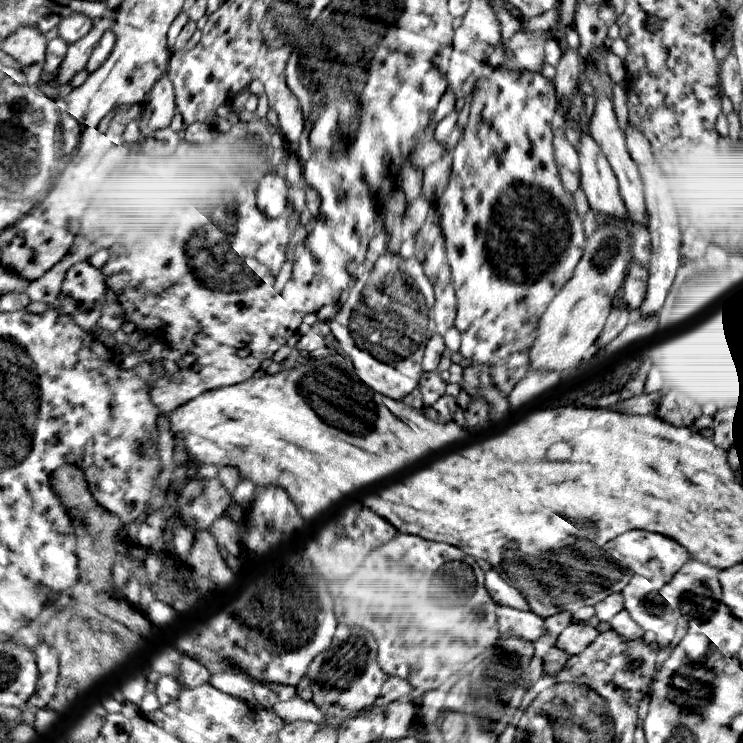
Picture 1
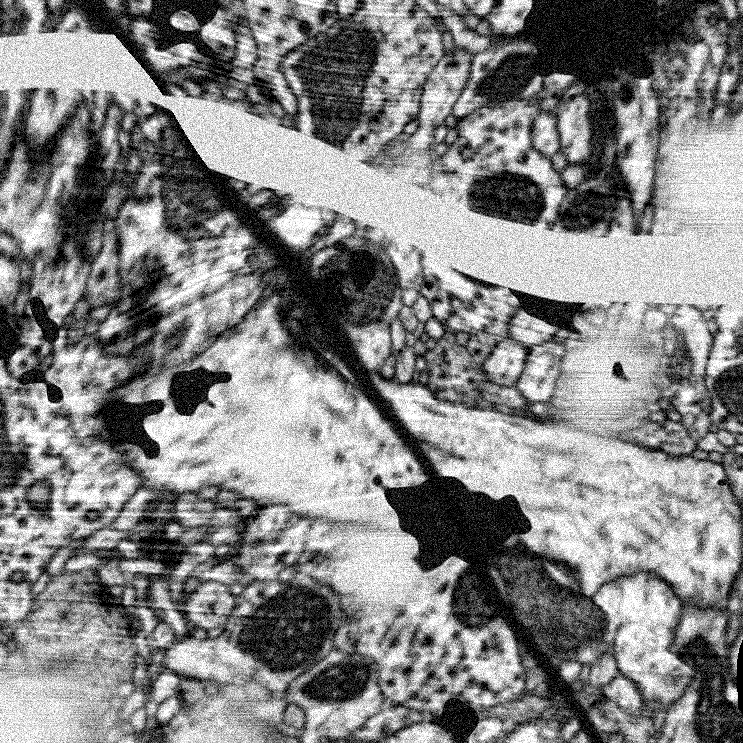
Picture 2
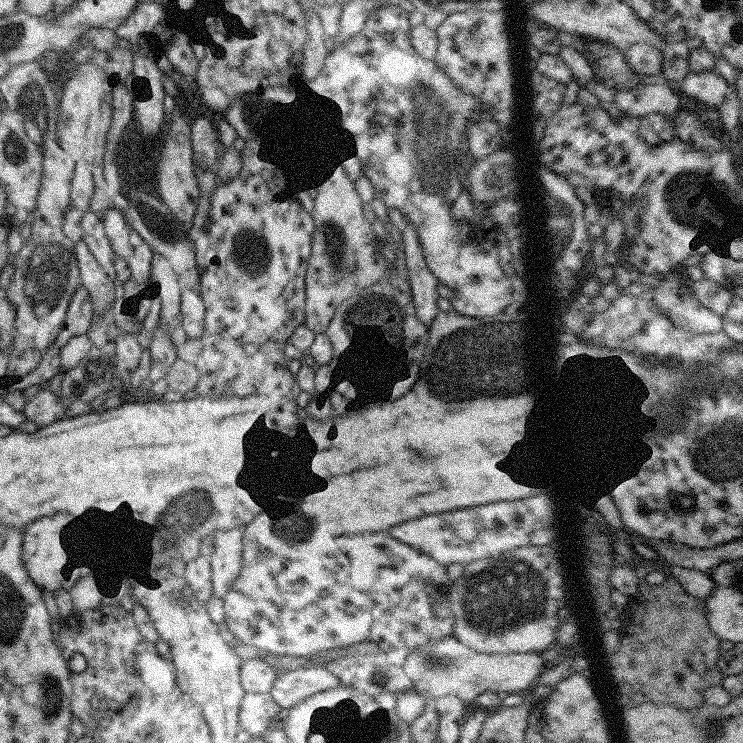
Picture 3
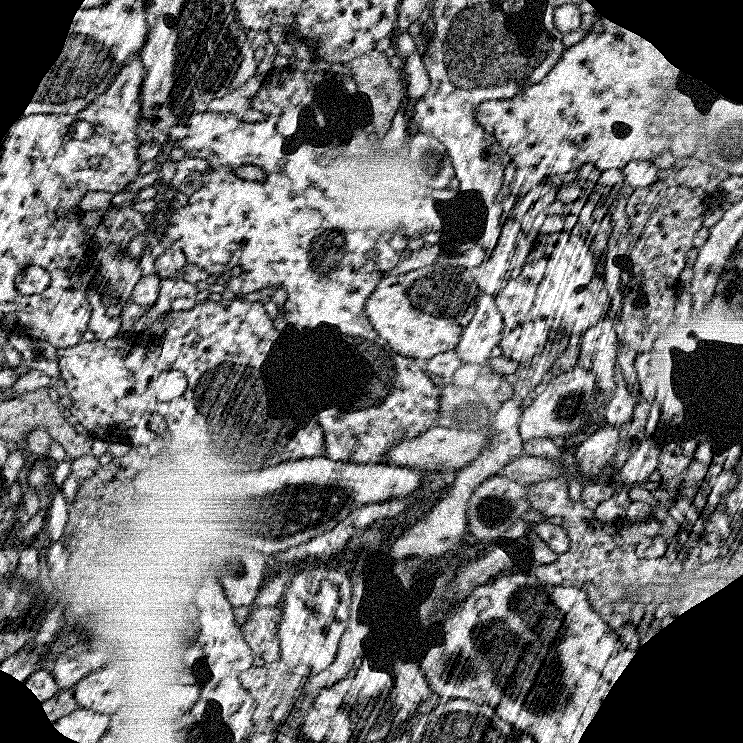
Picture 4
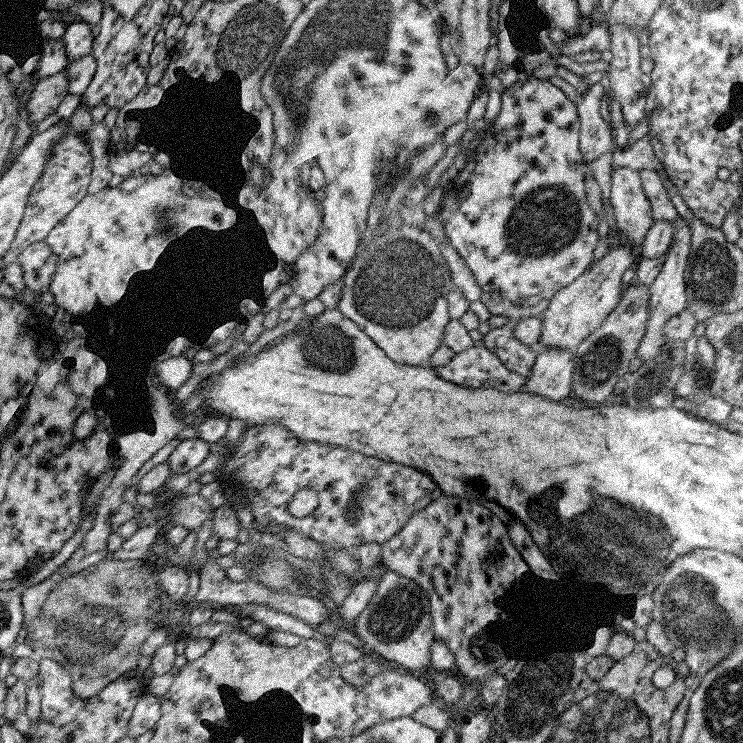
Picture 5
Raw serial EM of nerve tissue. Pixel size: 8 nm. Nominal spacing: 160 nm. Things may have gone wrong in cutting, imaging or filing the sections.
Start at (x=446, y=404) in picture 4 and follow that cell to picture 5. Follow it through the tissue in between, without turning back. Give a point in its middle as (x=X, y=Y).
(x=516, y=356)

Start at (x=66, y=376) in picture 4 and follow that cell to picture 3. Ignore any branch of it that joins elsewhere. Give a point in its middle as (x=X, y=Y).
(x=457, y=537)

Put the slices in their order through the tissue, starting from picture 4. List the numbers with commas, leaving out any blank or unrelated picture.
4, 5, 1, 2, 3

